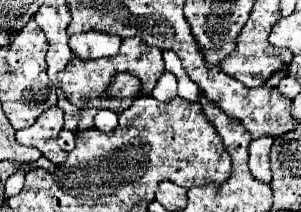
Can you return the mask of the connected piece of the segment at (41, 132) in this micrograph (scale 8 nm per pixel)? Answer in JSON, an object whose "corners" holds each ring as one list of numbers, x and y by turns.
{"corners":[[50,107,44,111,32,127,16,131,16,141,26,147,36,147,54,165,66,159,66,153,58,145,58,133,64,127,64,113,60,107]]}

